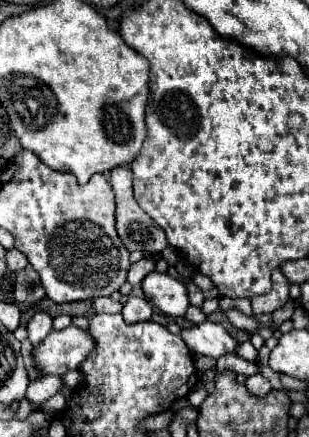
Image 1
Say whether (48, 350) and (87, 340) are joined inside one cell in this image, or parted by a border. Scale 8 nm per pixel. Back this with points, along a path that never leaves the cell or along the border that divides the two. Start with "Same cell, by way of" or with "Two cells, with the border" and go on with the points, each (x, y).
Same cell, by way of (64, 338)

